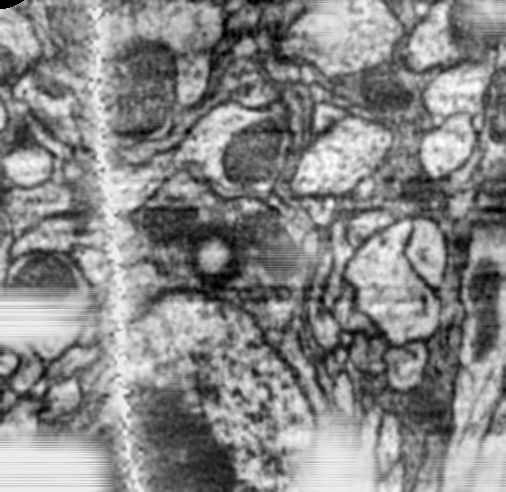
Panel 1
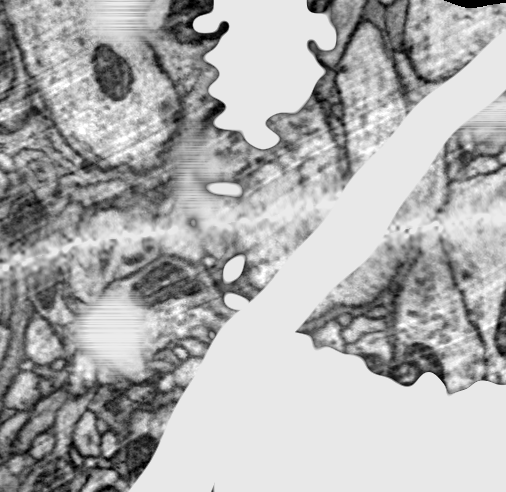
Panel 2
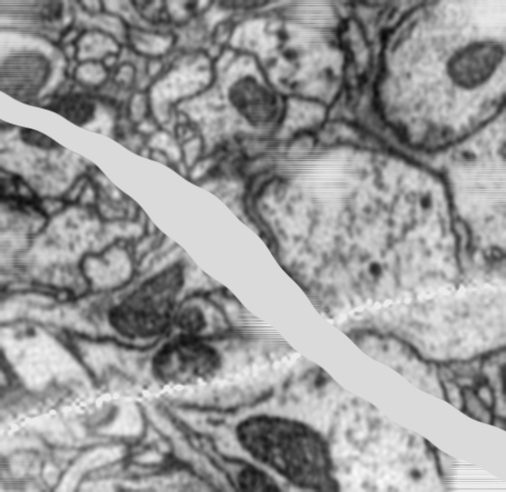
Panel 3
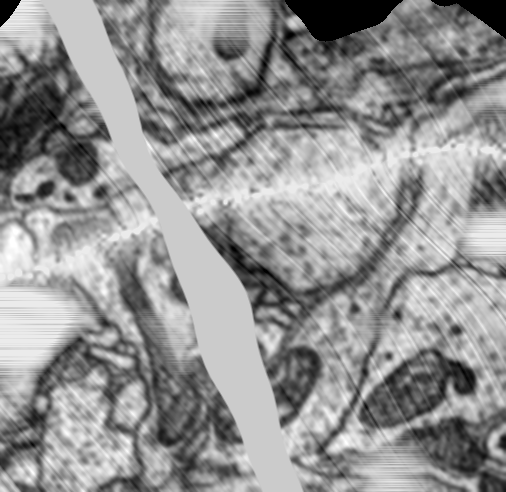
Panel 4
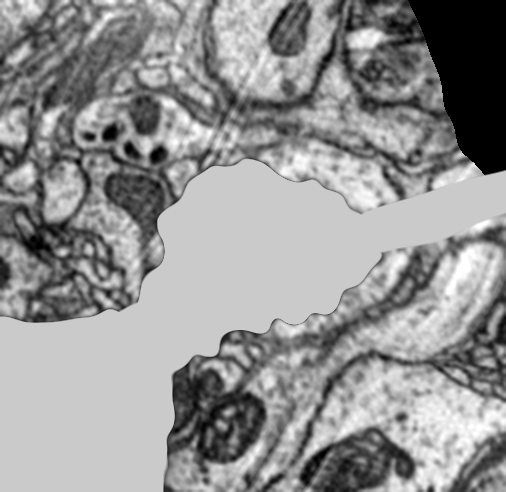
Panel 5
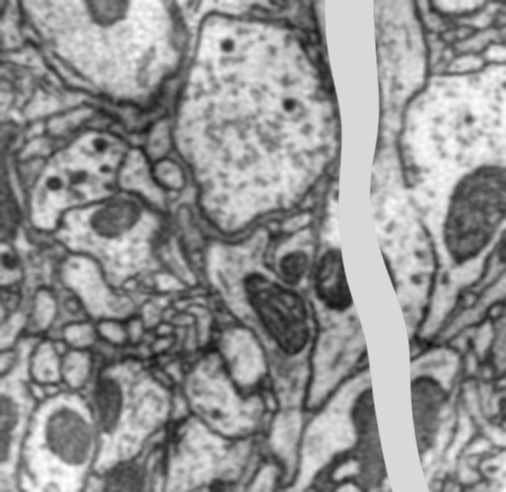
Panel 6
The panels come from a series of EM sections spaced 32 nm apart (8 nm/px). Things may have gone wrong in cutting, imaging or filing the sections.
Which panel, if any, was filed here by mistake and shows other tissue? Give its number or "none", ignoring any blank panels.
1

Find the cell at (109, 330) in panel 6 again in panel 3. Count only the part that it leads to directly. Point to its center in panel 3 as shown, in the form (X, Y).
(137, 108)

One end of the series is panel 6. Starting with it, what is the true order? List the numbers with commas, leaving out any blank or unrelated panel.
6, 3, 2, 5, 4

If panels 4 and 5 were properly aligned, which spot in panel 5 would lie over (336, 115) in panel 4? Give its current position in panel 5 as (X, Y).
(366, 144)

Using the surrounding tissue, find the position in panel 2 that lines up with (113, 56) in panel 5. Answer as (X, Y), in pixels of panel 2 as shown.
(32, 232)

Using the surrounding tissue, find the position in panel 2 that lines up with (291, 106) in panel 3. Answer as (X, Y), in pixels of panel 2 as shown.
(167, 251)

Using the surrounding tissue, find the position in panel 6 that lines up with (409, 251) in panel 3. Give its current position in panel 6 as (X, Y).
(270, 67)

